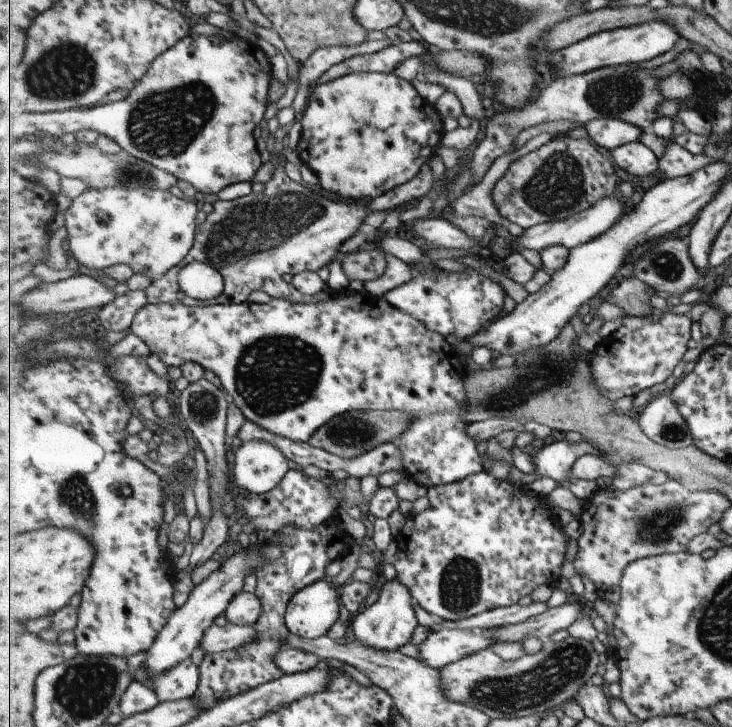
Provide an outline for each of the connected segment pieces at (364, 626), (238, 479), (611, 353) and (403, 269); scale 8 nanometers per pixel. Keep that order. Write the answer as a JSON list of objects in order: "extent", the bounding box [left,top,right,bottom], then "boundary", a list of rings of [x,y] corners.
[{"extent":[352,577,419,651],"boundary":[[[396,577],[386,582],[380,591],[379,600],[371,608],[366,607],[356,616],[352,622],[352,630],[357,640],[369,648],[397,651],[401,646],[411,643],[411,638],[419,626],[417,616],[415,616],[415,608],[413,608],[414,595]]]},{"extent":[231,442,295,494],"boundary":[[[242,442],[239,448],[231,449],[231,455],[235,483],[253,494],[271,492],[273,488],[279,486],[279,482],[283,482],[287,472],[291,472],[295,468],[285,454],[270,442]]]},{"extent":[593,312,693,402],"boundary":[[[660,312],[647,318],[625,316],[621,328],[613,336],[601,340],[593,351],[593,374],[599,390],[615,402],[623,396],[635,397],[643,390],[665,383],[687,354],[687,344],[693,332],[691,319],[688,314]]]},{"extent":[363,253,414,296],"boundary":[[[387,253],[384,256],[385,260],[387,260],[385,274],[381,278],[377,278],[377,280],[369,280],[369,282],[363,283],[364,291],[374,296],[384,295],[387,291],[409,284],[414,279],[413,272],[409,270],[409,265],[405,264],[403,260]]]}]

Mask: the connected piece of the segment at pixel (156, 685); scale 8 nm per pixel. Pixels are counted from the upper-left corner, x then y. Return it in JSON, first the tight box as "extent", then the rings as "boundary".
{"extent":[151,659,200,702],"boundary":[[[191,659],[181,662],[171,670],[153,678],[151,688],[159,697],[160,702],[187,700],[194,698],[199,690],[200,666]]]}

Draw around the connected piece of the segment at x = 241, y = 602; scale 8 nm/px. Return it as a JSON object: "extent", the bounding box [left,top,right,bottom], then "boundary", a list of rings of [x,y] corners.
{"extent":[224,591,263,626],"boundary":[[[243,591],[234,598],[224,616],[235,626],[255,626],[263,611],[263,602],[259,600],[257,593]]]}

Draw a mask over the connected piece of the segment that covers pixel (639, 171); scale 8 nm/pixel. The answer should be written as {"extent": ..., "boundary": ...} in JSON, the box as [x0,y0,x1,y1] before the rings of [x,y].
{"extent":[612,140,659,176],"boundary":[[[640,140],[624,144],[612,153],[620,168],[635,176],[651,176],[653,172],[659,172],[658,155]]]}

